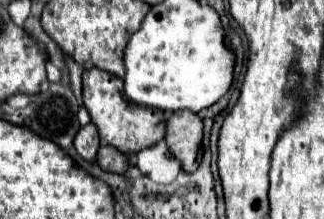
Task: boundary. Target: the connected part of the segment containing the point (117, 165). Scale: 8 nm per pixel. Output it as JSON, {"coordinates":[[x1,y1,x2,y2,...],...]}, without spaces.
{"coordinates":[[101,147,99,153,97,153,97,163,105,169,105,171,111,171,111,173,125,173,127,167,129,167,129,161,127,161,127,155,125,153,119,153,115,147]]}

